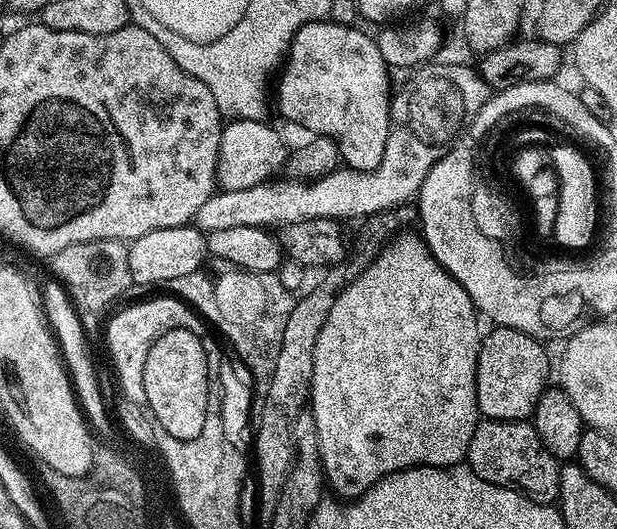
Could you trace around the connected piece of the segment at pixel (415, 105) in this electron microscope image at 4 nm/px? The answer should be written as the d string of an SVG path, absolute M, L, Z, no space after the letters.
M431 62L413 69L409 73L410 81L399 92L397 89L393 93L388 146L384 146L384 158L376 170L355 172L353 168L342 166L309 182L291 179L290 184L267 182L248 186L248 190L218 190L208 198L208 202L204 202L204 206L200 206L193 223L203 233L228 230L231 226L268 230L301 220L357 221L413 201L428 170L432 170L434 163L454 147L455 140L467 127L468 118L473 118L492 95L491 87L473 67L438 63Z

